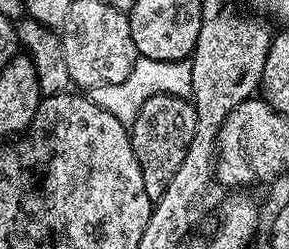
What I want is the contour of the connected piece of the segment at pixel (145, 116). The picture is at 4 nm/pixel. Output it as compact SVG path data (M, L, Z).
M154 95L142 103L142 111L138 111L130 126L130 136L138 167L142 167L146 195L150 195L152 202L162 196L170 179L174 179L174 171L182 167L182 159L186 159L186 151L190 147L190 139L194 139L195 130L196 109L189 98Z

